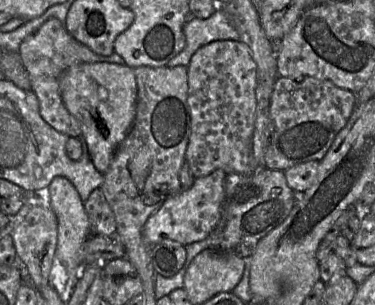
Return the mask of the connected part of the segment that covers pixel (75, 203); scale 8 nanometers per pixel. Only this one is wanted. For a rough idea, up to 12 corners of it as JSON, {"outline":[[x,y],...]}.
{"outline":[[67,178],[25,202],[48,204],[58,224],[55,258],[79,275],[91,233],[84,202]]}

